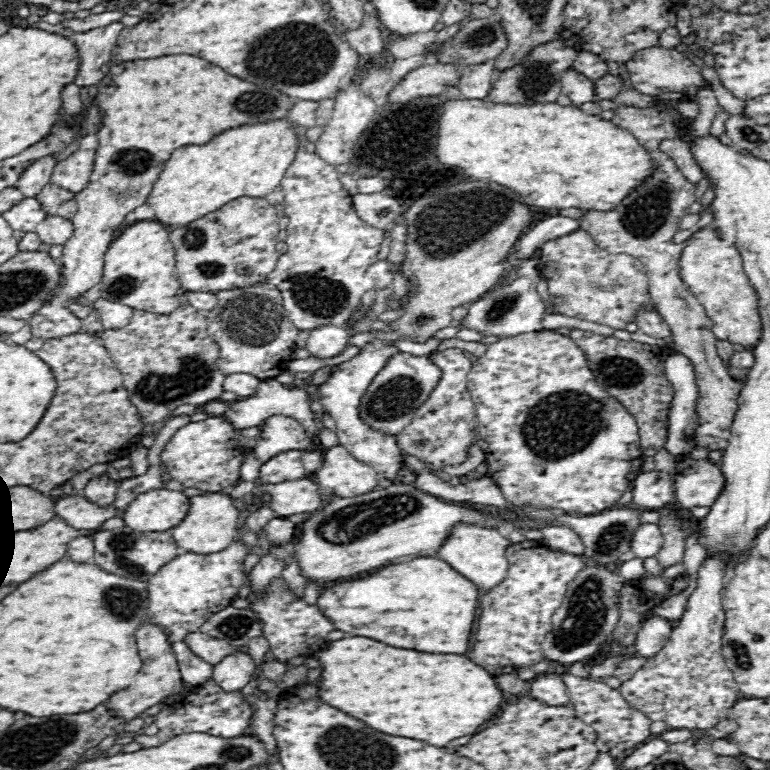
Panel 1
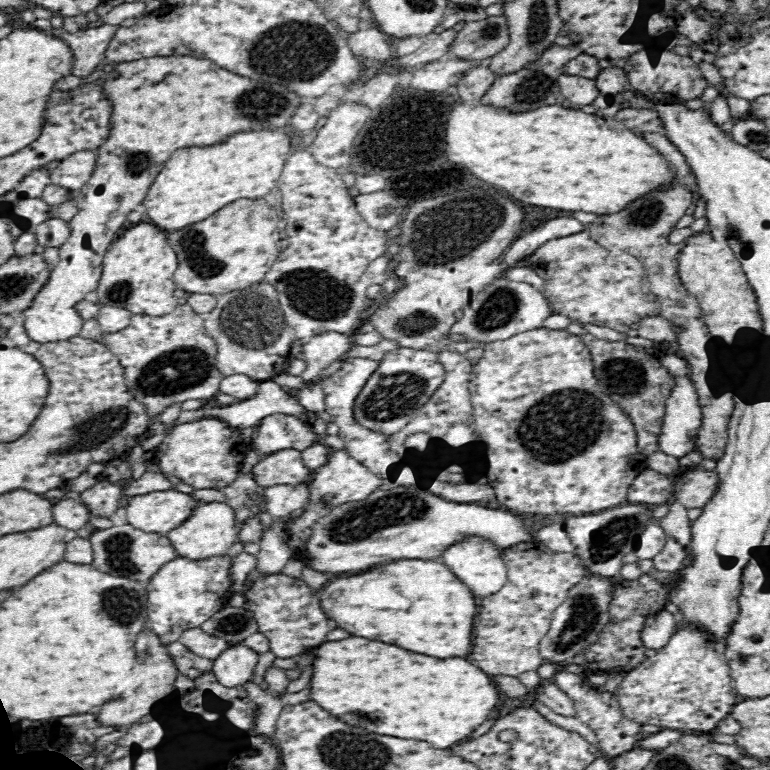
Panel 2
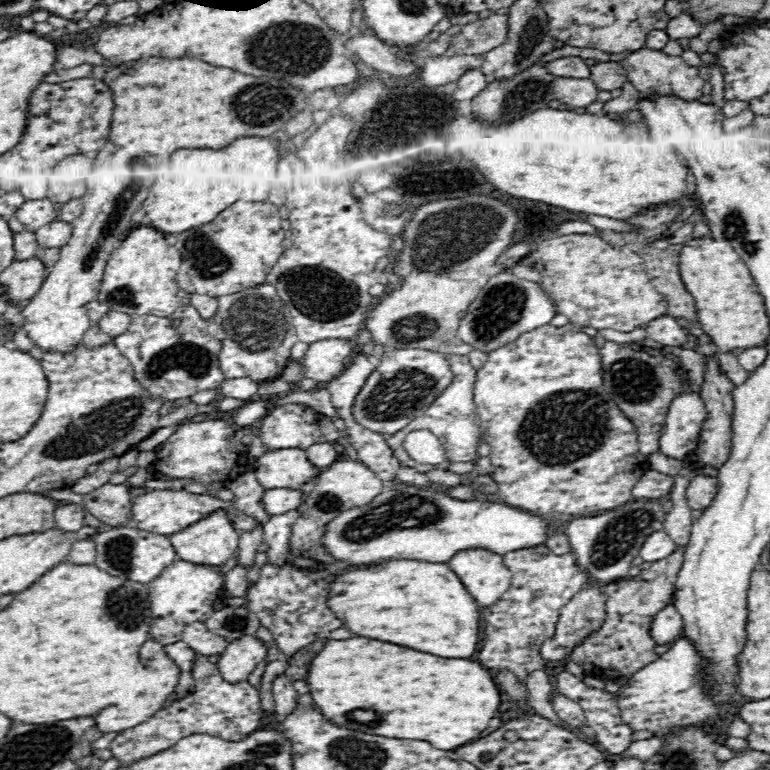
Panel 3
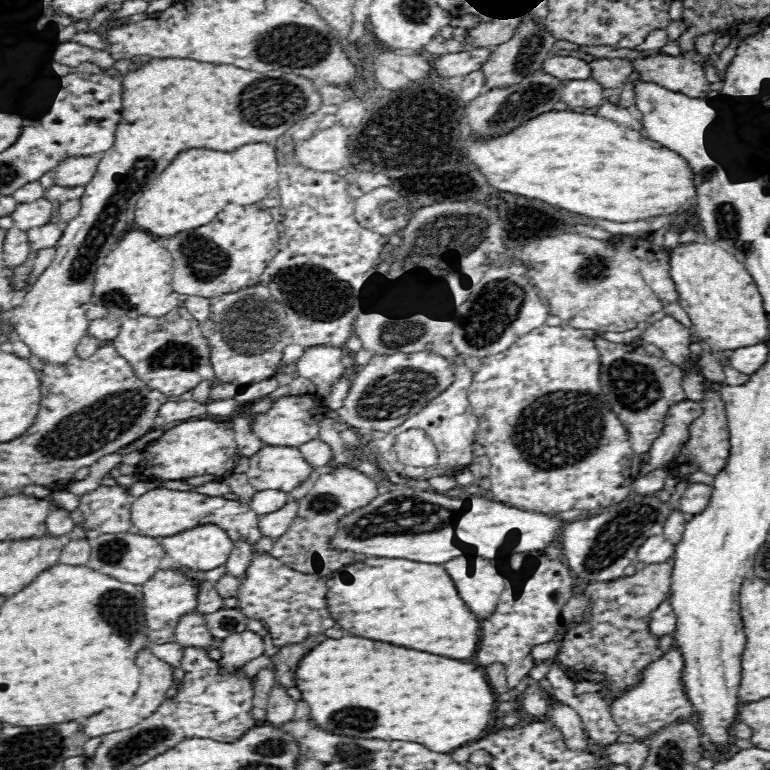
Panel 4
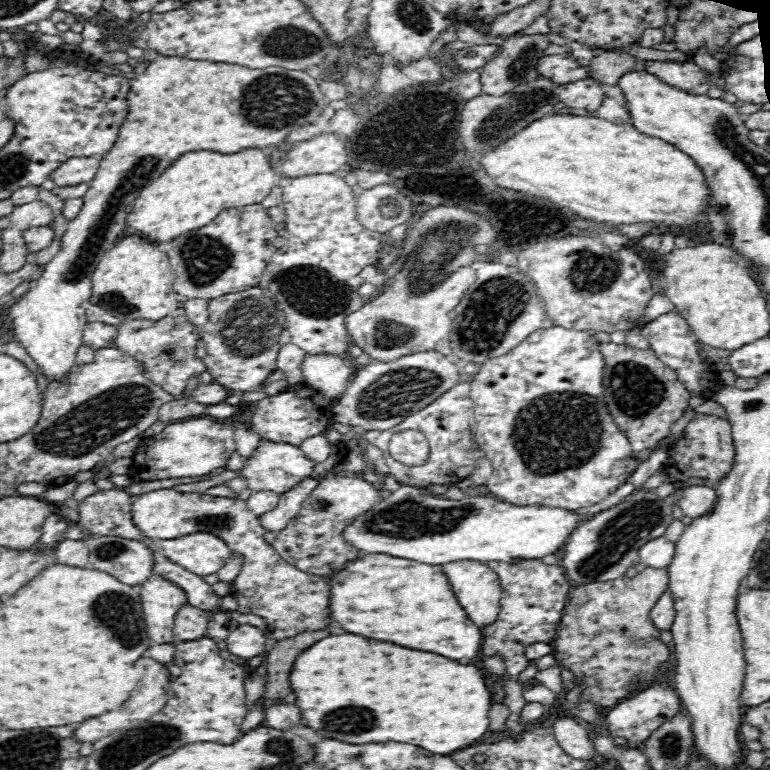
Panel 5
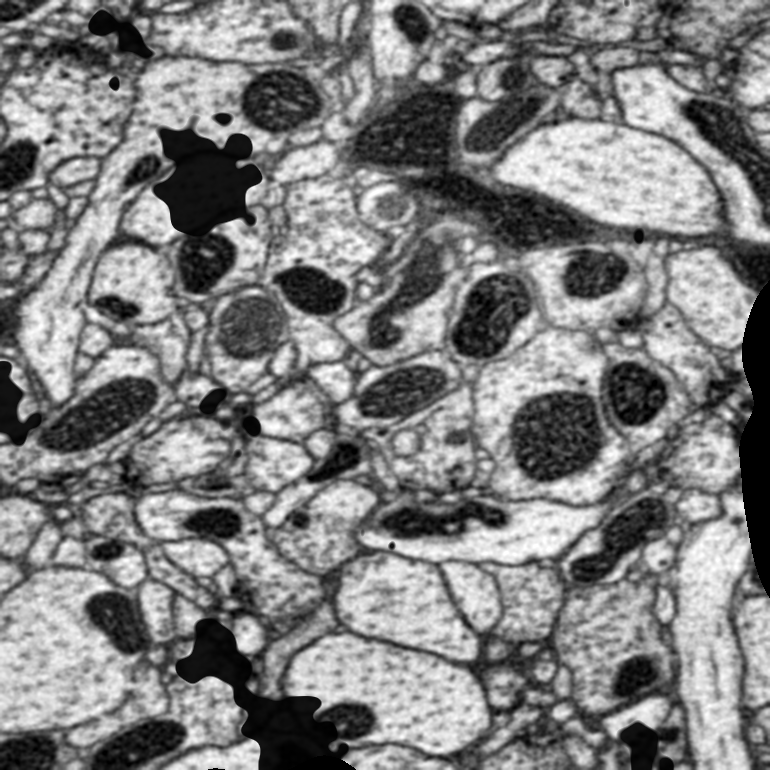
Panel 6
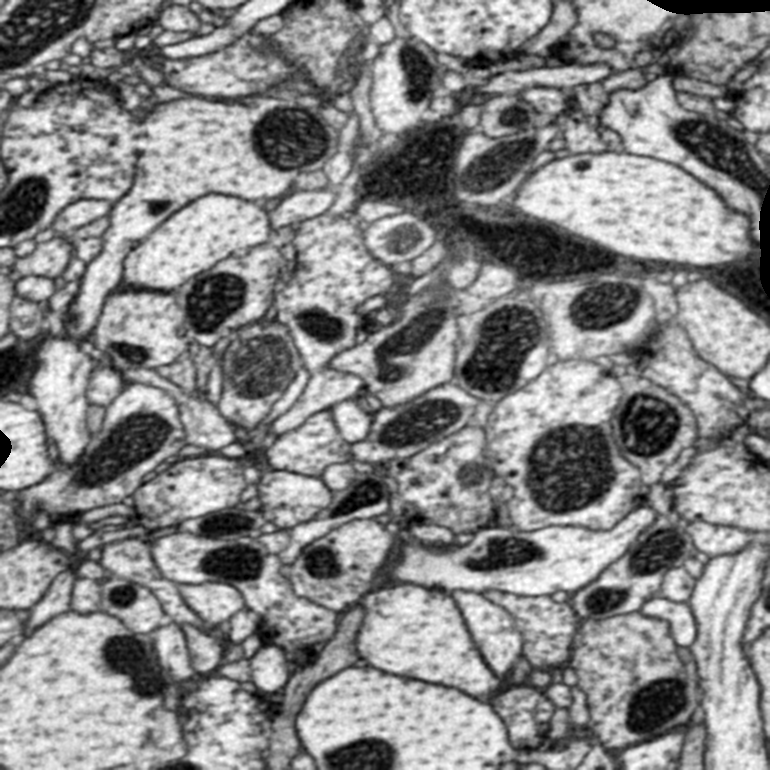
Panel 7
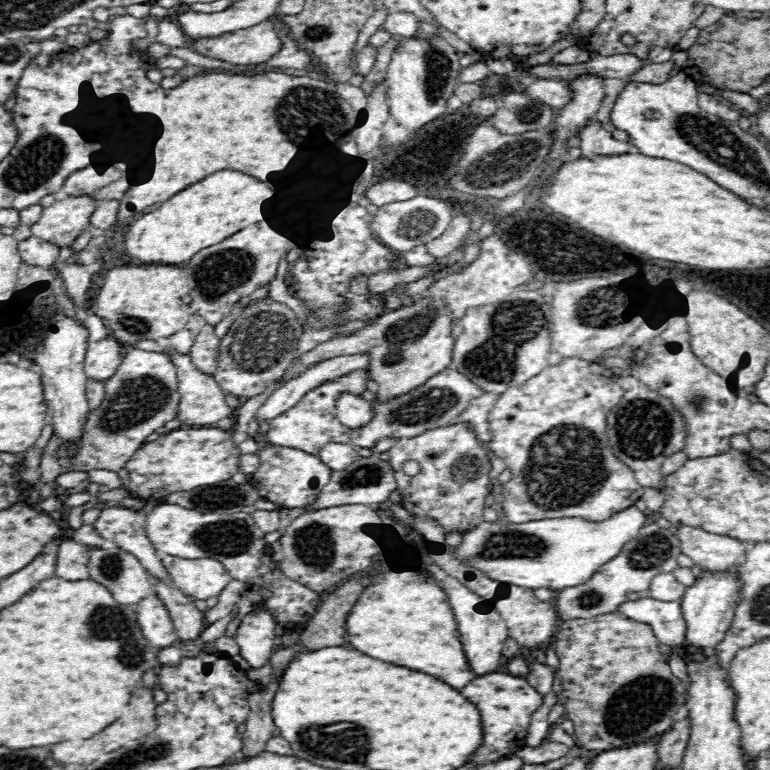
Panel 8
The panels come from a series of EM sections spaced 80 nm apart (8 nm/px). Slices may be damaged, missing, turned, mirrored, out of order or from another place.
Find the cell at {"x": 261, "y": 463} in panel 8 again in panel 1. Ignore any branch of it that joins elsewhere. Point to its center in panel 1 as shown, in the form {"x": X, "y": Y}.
{"x": 286, "y": 467}

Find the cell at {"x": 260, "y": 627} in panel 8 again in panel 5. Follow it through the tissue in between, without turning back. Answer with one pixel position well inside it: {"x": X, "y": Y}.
{"x": 246, "y": 641}

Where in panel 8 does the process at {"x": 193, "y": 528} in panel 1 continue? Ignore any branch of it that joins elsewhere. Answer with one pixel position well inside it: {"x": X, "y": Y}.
{"x": 199, "y": 578}

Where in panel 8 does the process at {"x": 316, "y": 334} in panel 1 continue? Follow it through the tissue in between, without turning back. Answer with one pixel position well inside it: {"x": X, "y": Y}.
{"x": 354, "y": 411}

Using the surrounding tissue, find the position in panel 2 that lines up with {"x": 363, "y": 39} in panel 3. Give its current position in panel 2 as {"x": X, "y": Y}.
{"x": 368, "y": 39}

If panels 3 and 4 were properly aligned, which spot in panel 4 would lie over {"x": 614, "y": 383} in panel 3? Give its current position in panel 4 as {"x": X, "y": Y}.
{"x": 609, "y": 383}

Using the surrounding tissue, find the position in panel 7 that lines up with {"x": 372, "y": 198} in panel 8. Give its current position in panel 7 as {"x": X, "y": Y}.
{"x": 360, "y": 216}

